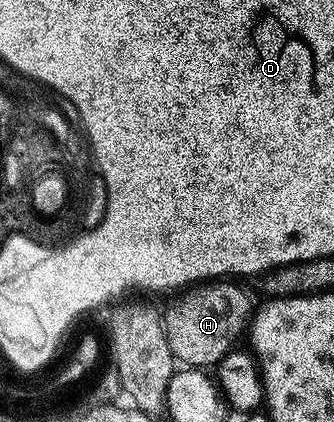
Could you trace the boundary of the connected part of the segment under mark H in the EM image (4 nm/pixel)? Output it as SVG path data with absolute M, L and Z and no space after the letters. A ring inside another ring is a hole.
M213 281L197 285L183 292L169 309L168 315L163 316L168 348L174 359L185 368L213 369L220 362L223 364L229 358L227 355L239 345L240 338L251 332L258 310L256 295L236 283L239 282Z

